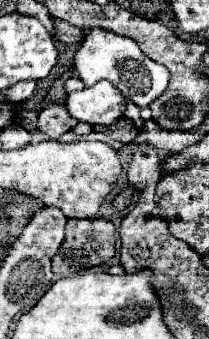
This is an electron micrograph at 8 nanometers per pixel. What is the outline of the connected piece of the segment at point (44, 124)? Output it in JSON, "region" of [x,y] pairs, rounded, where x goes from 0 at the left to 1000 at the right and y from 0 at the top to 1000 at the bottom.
{"region":[[[234,307],[225,319],[196,324],[167,378],[206,395],[225,395],[244,413],[292,407],[292,395],[330,389],[359,372],[359,348],[340,348],[340,336],[321,336],[321,319],[292,307]]]}

